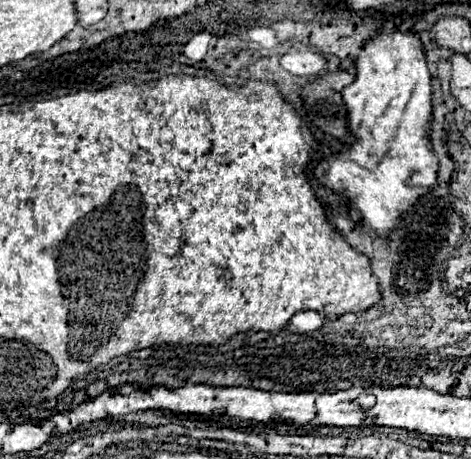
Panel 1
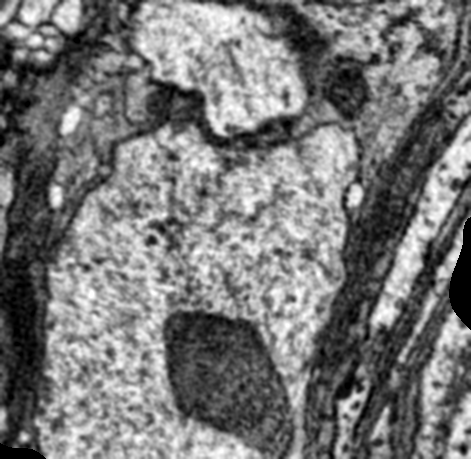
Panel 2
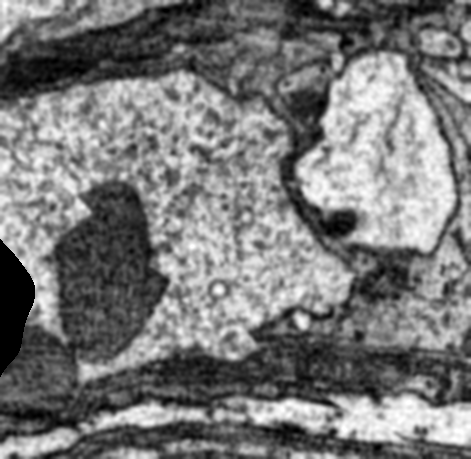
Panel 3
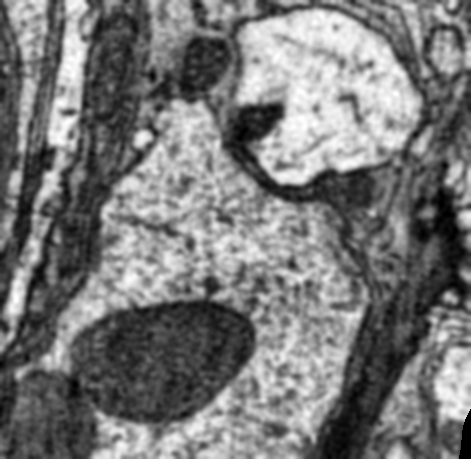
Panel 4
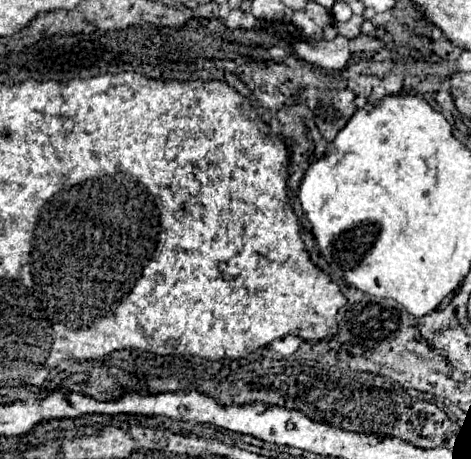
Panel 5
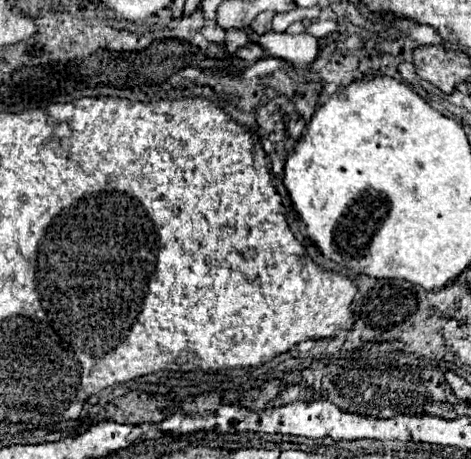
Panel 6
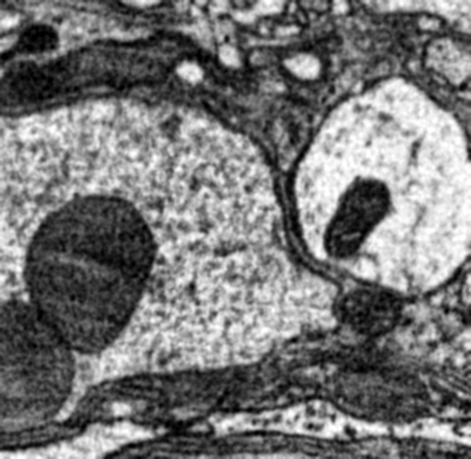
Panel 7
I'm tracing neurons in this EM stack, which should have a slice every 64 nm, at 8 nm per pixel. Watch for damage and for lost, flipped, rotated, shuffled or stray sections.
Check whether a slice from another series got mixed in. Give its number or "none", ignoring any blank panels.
none

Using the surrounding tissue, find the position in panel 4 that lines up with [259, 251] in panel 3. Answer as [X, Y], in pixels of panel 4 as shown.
[205, 196]

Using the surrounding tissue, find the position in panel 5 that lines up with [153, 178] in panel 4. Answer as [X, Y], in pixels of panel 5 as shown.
[261, 318]

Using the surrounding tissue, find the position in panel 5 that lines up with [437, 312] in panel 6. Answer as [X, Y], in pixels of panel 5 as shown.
[417, 344]

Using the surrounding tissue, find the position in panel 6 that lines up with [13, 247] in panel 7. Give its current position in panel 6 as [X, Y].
[20, 250]

